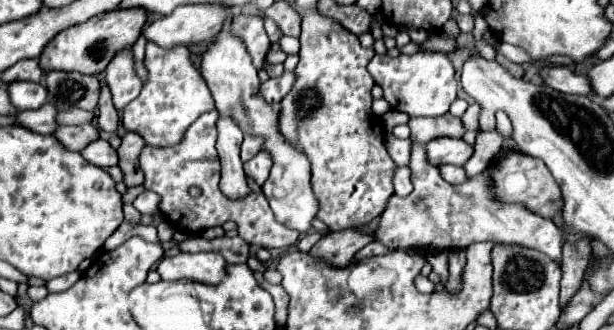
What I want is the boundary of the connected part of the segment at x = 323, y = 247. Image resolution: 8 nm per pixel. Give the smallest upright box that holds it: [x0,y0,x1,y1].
[311,229,375,267]

